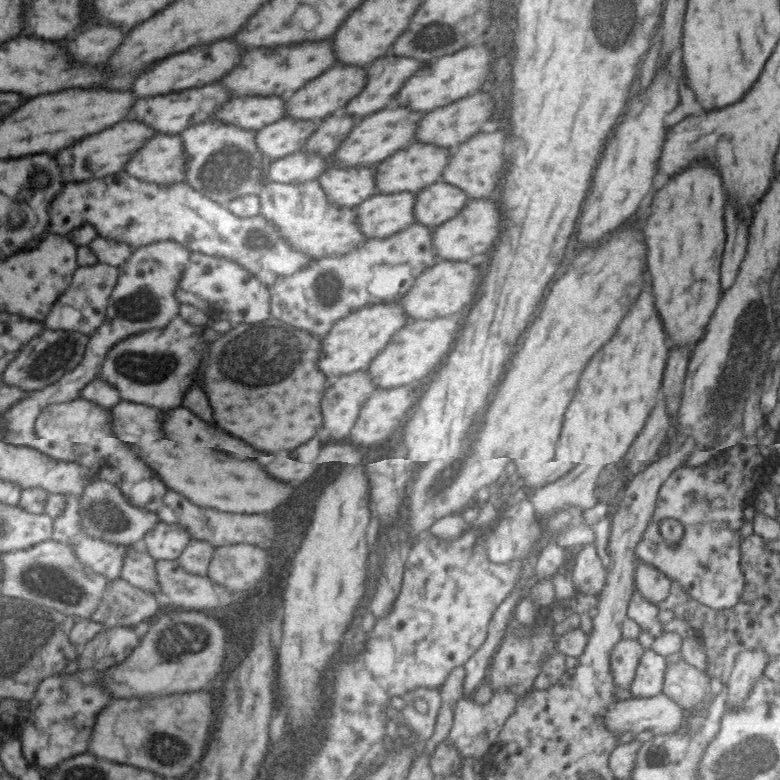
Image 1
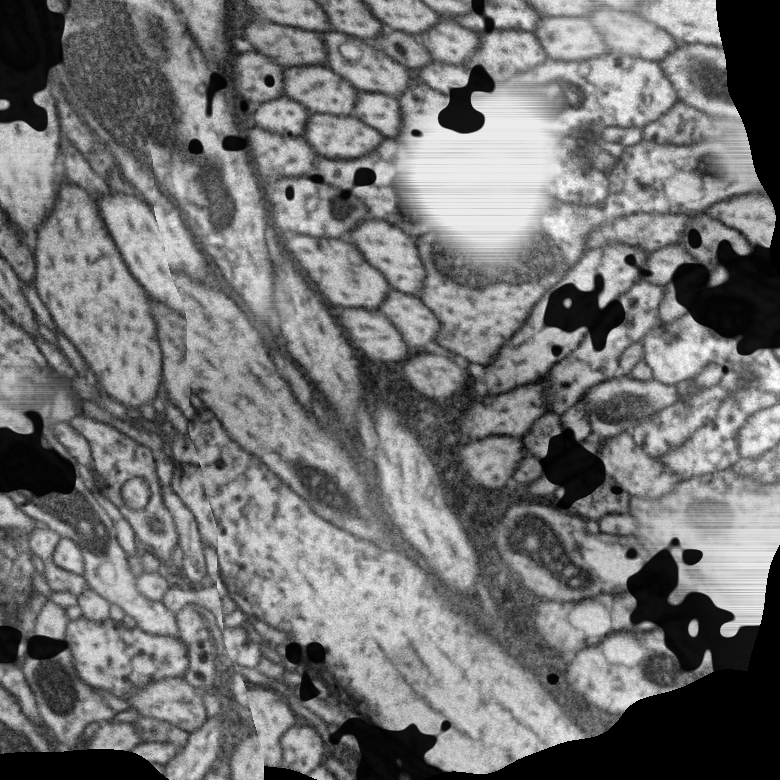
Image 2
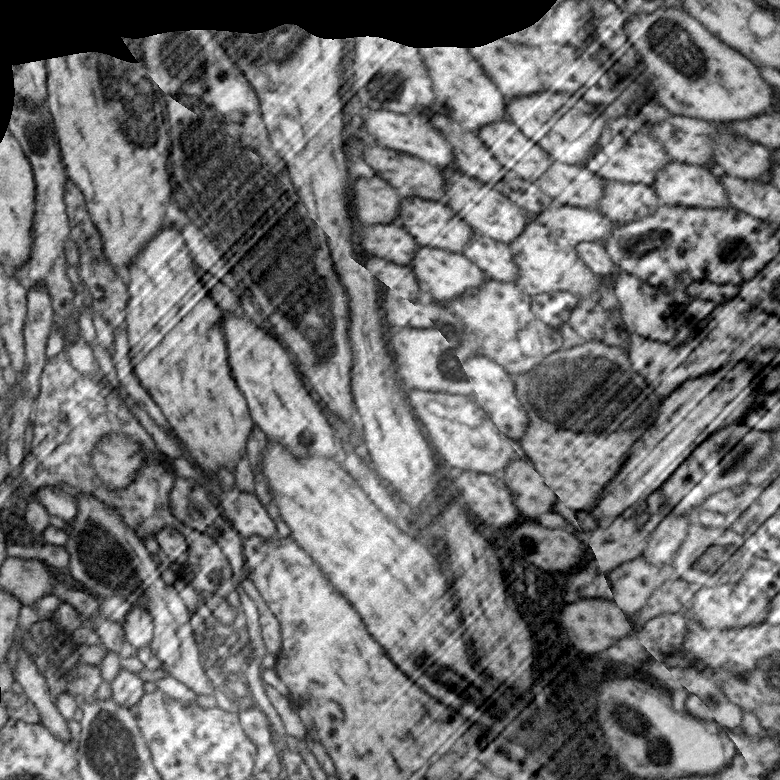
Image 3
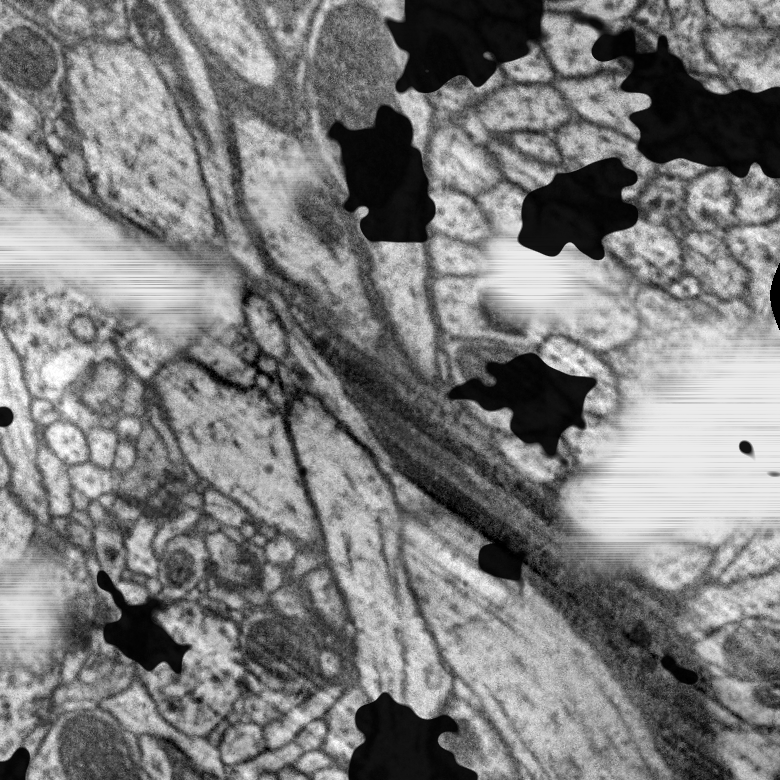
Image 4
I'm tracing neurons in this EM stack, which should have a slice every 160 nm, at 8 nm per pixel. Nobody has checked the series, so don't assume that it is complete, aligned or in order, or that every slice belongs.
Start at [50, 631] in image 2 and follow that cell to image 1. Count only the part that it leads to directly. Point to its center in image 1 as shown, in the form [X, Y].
[683, 684]

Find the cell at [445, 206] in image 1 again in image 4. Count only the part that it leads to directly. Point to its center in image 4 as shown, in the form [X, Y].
[457, 216]

